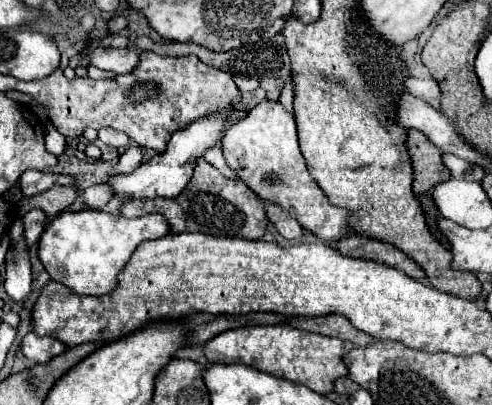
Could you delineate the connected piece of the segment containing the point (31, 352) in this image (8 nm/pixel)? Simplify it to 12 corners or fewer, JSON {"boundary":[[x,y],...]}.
{"boundary":[[53,336],[23,338],[21,350],[31,362],[43,364],[65,352]]}

